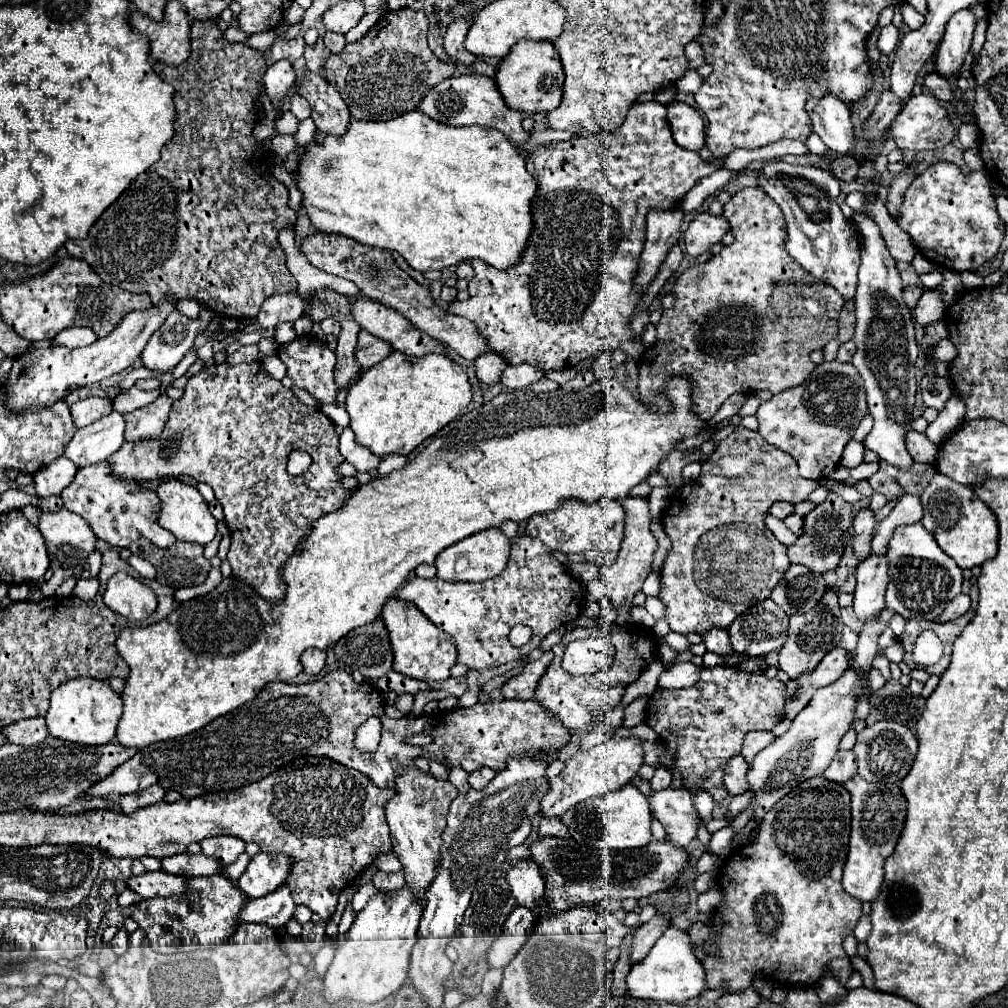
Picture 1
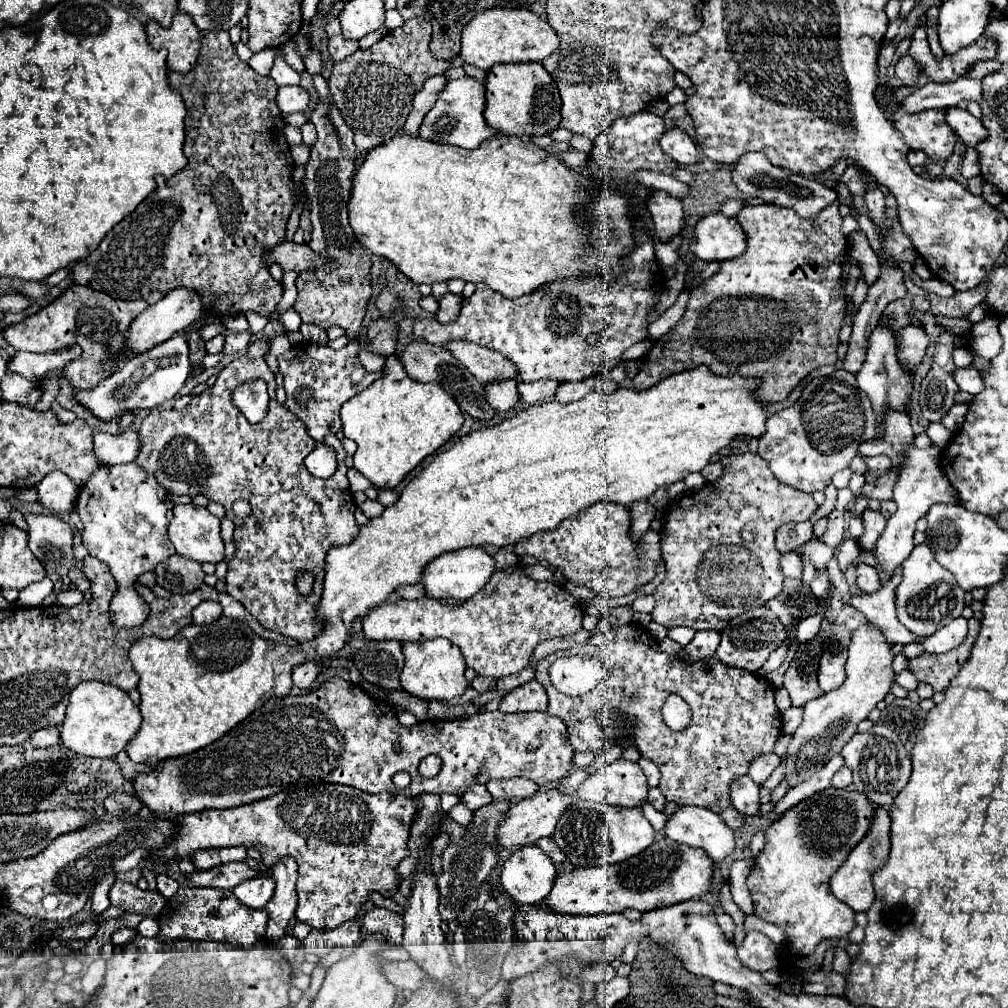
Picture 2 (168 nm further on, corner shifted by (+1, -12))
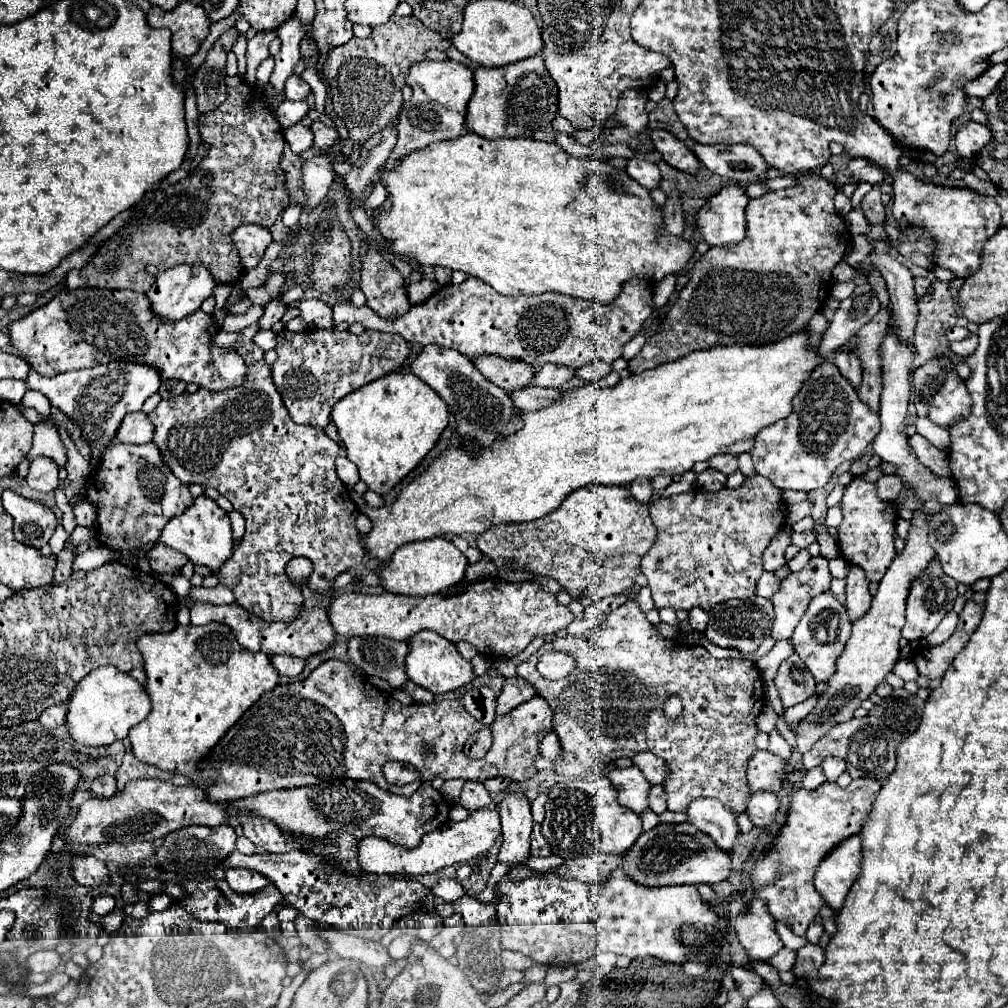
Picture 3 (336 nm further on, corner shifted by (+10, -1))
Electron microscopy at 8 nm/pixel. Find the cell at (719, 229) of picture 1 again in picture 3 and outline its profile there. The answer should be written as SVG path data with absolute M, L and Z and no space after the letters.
M730 184L716 196L708 198L698 212L698 230L710 246L736 244L746 236L744 210L750 198L744 186Z

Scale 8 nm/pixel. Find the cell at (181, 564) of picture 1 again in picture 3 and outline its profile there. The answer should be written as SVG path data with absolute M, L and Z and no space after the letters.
M156 544L150 552L148 552L148 560L150 560L150 568L154 572L174 572L180 570L188 558L182 552L176 552L174 548L168 548L164 544Z

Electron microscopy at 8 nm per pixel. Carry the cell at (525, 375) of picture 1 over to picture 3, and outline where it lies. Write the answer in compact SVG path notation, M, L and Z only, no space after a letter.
M544 364L544 366L536 372L532 384L534 384L534 386L544 386L544 388L546 388L546 386L558 388L558 386L566 384L568 380L572 380L574 376L576 376L576 370L574 370L574 368L564 368L564 366L558 366L558 364Z

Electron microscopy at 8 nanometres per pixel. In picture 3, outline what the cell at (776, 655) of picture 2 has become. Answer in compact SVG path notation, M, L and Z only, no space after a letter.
M816 556L812 558L800 572L792 572L782 584L780 584L780 592L776 592L776 596L772 596L772 604L774 604L774 624L772 624L772 638L774 640L782 640L782 638L790 638L796 624L800 622L800 618L804 616L806 608L808 608L808 602L816 596L816 594L822 594L822 592L828 592L830 590L830 580L832 580L832 574L828 570L828 560L822 558L822 556Z

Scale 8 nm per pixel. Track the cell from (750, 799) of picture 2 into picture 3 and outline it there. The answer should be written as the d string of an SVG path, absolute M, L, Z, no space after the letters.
M756 792L750 796L746 812L750 814L750 820L756 828L768 828L776 820L778 808L780 808L780 802L778 802L776 794Z

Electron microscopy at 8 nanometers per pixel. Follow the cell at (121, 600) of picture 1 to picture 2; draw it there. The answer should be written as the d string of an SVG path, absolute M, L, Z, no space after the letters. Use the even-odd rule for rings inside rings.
M135 463L99 467L79 491L75 511L83 523L83 545L87 547L89 555L97 557L109 567L119 585L117 595L113 595L109 603L109 617L113 619L115 627L139 627L145 623L150 608L137 595L133 583L141 573L153 571L159 563L175 555L175 547L167 537L167 525L173 517L173 503L167 503L165 497L167 491L155 481L155 477ZM131 595L137 595L137 599L131 599Z

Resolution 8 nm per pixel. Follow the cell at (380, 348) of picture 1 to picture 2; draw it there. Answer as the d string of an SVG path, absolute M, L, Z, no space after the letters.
M379 319L379 321L373 321L367 329L367 343L369 343L369 349L381 357L389 357L395 353L395 323L393 321L387 321L387 319Z

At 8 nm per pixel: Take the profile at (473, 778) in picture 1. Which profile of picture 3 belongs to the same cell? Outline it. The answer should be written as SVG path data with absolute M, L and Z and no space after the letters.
M472 780L466 782L466 786L460 794L460 800L458 800L458 804L464 806L468 812L476 812L480 808L486 808L490 802L492 802L492 798L490 798L488 790L484 788L484 784L472 782Z

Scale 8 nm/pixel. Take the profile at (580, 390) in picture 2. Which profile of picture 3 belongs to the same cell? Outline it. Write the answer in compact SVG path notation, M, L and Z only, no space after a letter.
M600 360L600 362L592 362L592 364L586 364L582 368L576 370L576 376L586 380L586 382L598 382L600 378L608 376L612 372L612 364Z

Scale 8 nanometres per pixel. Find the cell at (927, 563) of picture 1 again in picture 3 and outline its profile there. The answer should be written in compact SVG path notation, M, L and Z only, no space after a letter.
M938 560L932 562L926 568L926 572L910 588L910 596L908 596L908 604L906 604L906 626L902 628L902 638L910 640L910 642L926 638L942 622L942 618L948 612L952 612L956 596L958 596L958 592L956 592L956 580L952 580L950 576L946 576L942 572Z

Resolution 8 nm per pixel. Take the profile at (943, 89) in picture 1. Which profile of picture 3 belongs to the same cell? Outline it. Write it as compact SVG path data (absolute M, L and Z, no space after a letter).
M968 122L960 126L956 132L956 148L962 158L976 156L988 142L990 142L990 130L988 126L982 126L978 122Z

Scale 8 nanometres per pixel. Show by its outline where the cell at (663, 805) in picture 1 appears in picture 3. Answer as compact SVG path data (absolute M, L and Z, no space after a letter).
M698 798L688 806L688 822L692 822L698 830L708 834L718 842L720 848L732 850L740 830L736 822L736 814L730 808L720 804L716 798Z

